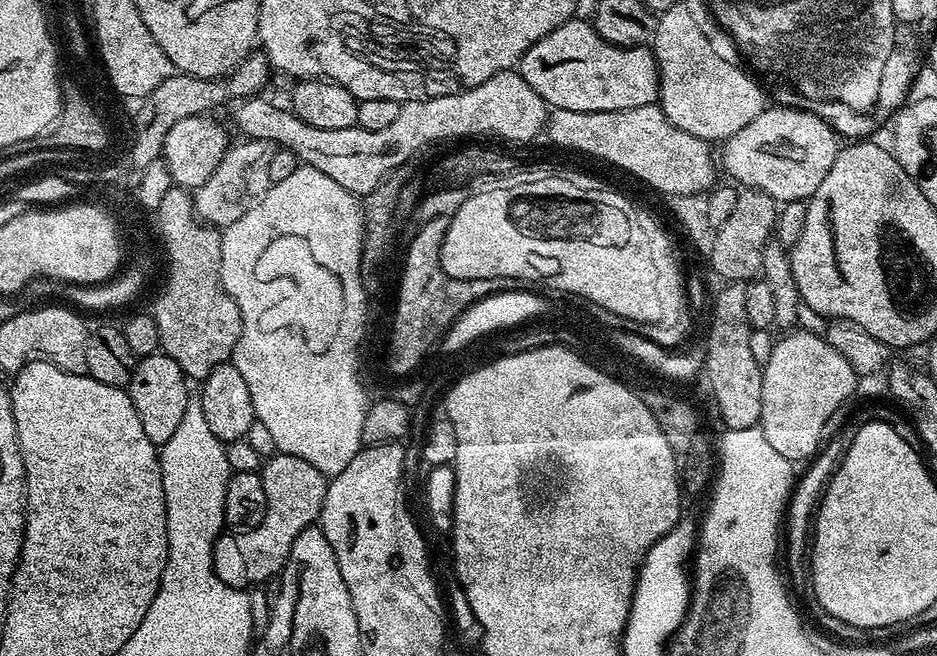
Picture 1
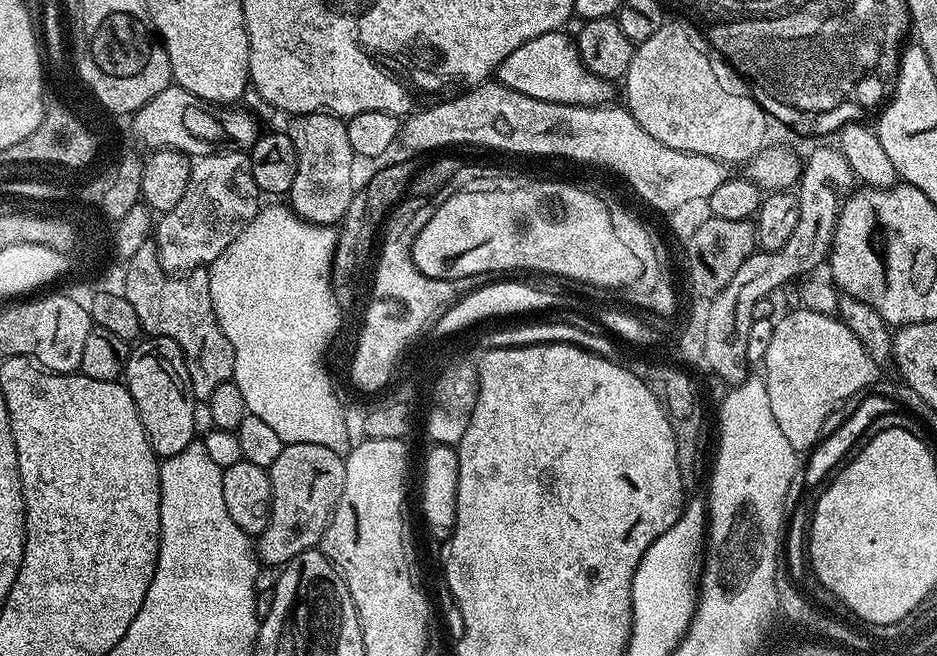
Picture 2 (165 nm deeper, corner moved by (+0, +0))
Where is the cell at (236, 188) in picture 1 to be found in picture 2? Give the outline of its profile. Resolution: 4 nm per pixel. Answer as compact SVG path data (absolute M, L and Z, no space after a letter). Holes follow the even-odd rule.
M221 150L208 156L201 156L193 163L190 182L186 182L186 194L182 194L182 202L174 206L174 210L163 213L154 224L154 243L156 253L164 271L169 274L187 274L195 268L211 266L238 238L238 234L262 207L262 193L254 182L252 173L252 157L244 150Z

